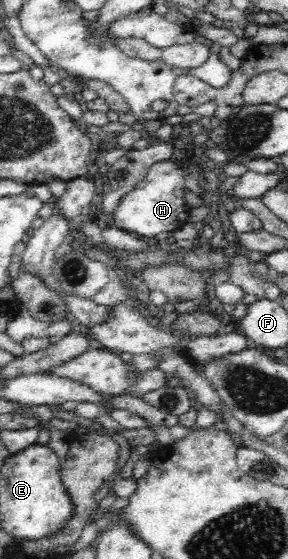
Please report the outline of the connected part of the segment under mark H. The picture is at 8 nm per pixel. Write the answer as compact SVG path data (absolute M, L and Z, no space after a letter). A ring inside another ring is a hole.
M170 159L156 162L150 166L144 180L140 180L136 184L136 188L130 190L118 202L118 208L114 210L113 214L113 226L148 240L156 239L161 232L172 234L180 229L187 222L191 210L184 202L185 176L182 169L182 166L171 162Z

